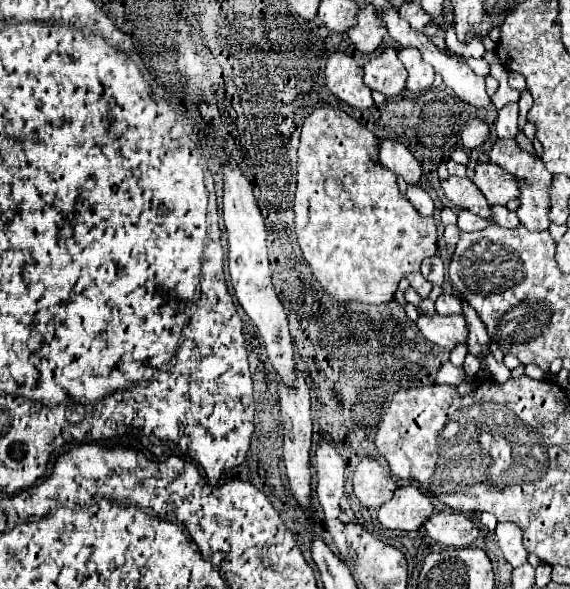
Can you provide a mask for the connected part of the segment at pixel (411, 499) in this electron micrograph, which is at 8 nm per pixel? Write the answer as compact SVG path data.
M407 486L397 488L395 496L379 508L377 520L389 530L413 532L419 530L431 514L433 514L431 500L417 488Z

